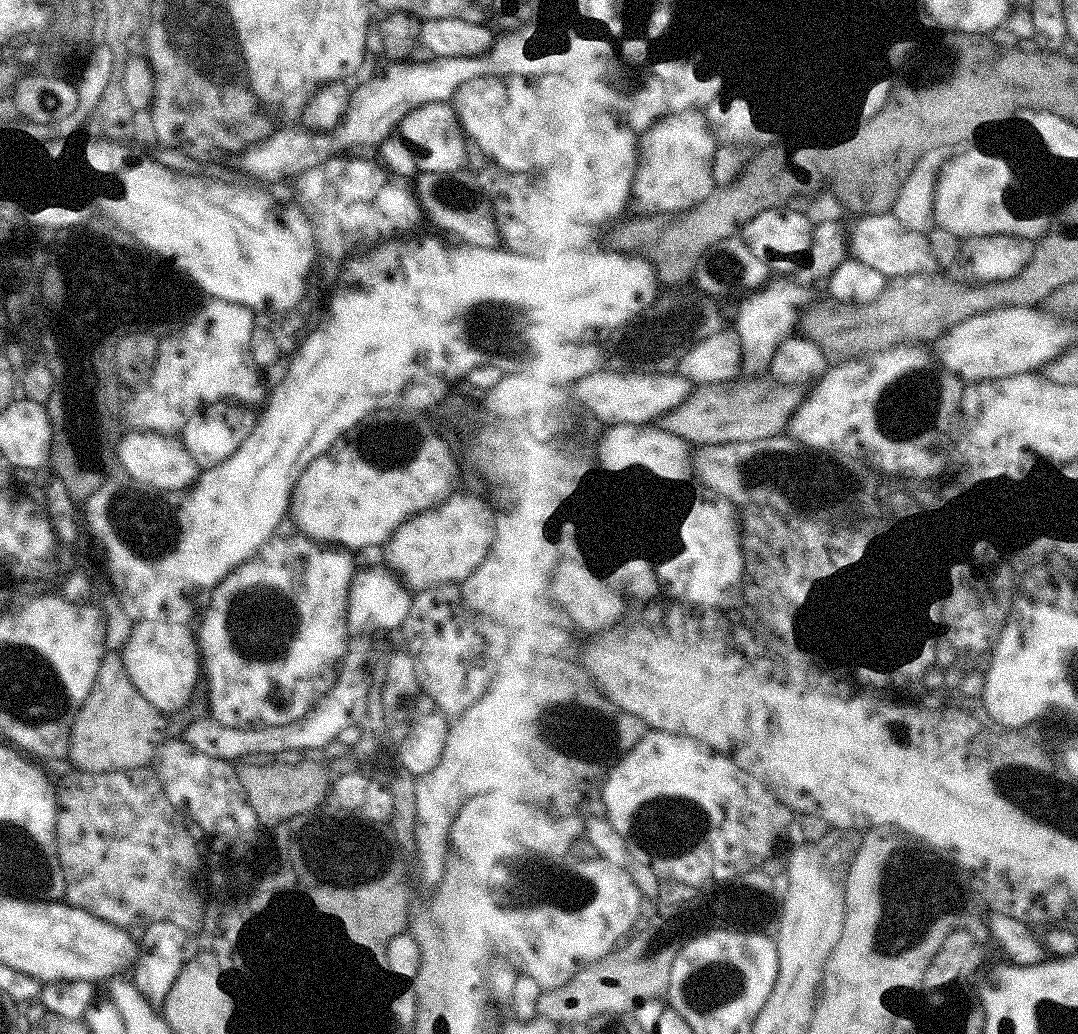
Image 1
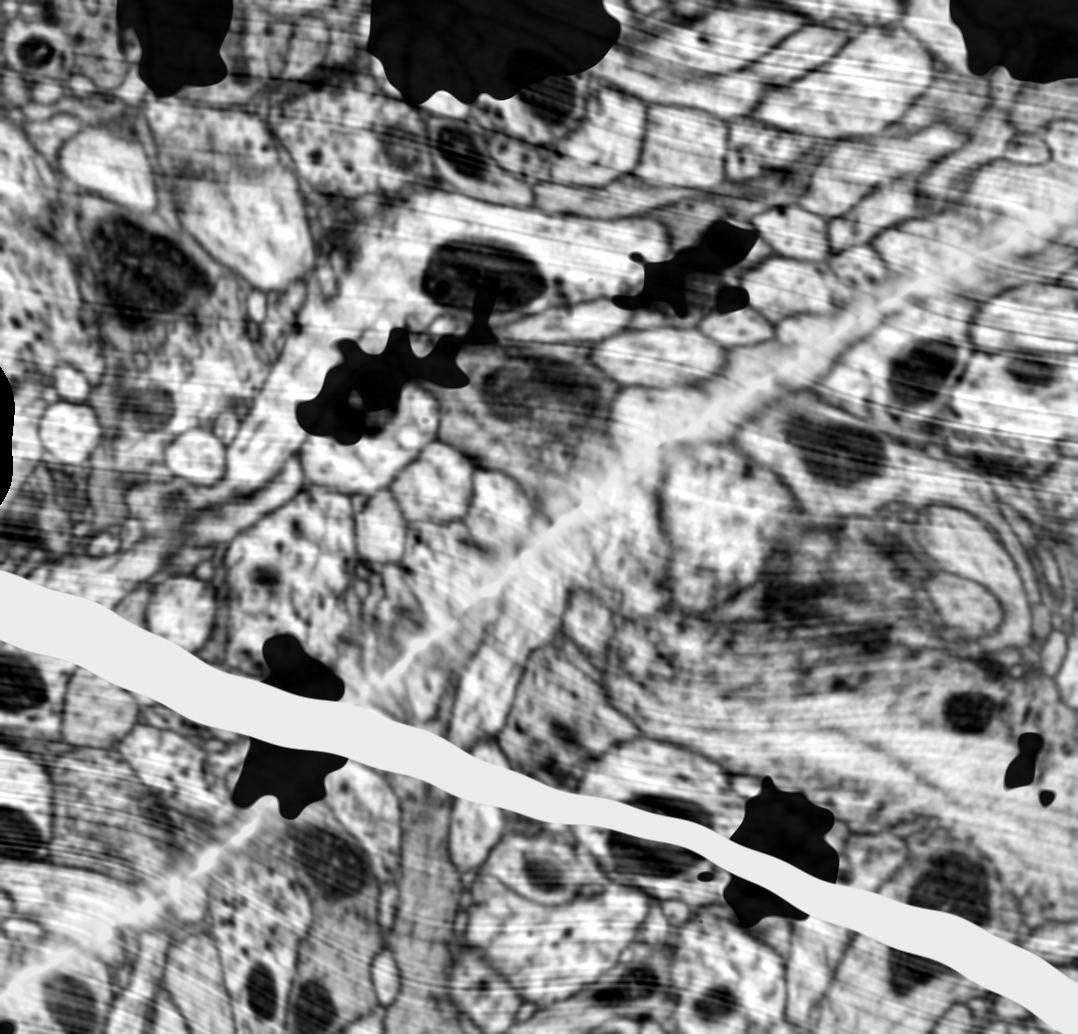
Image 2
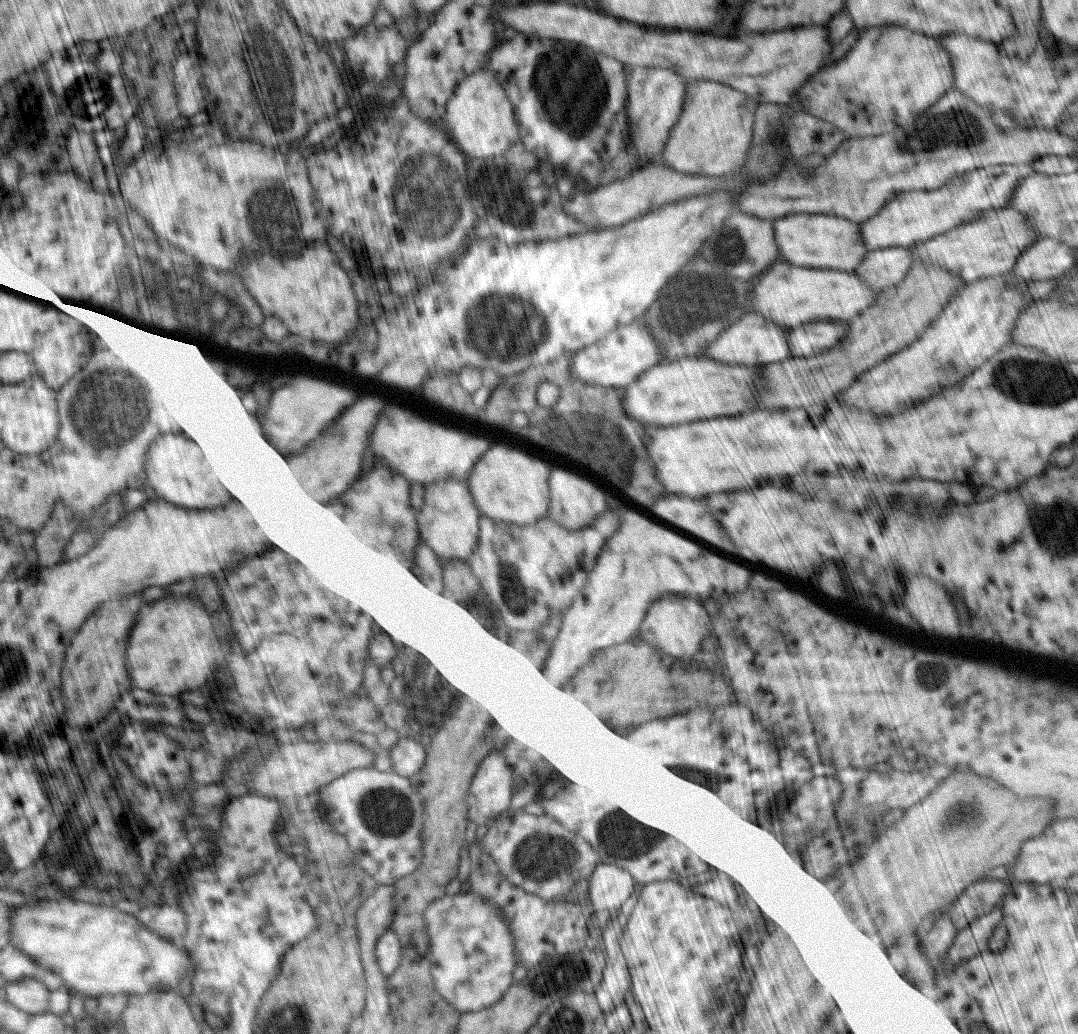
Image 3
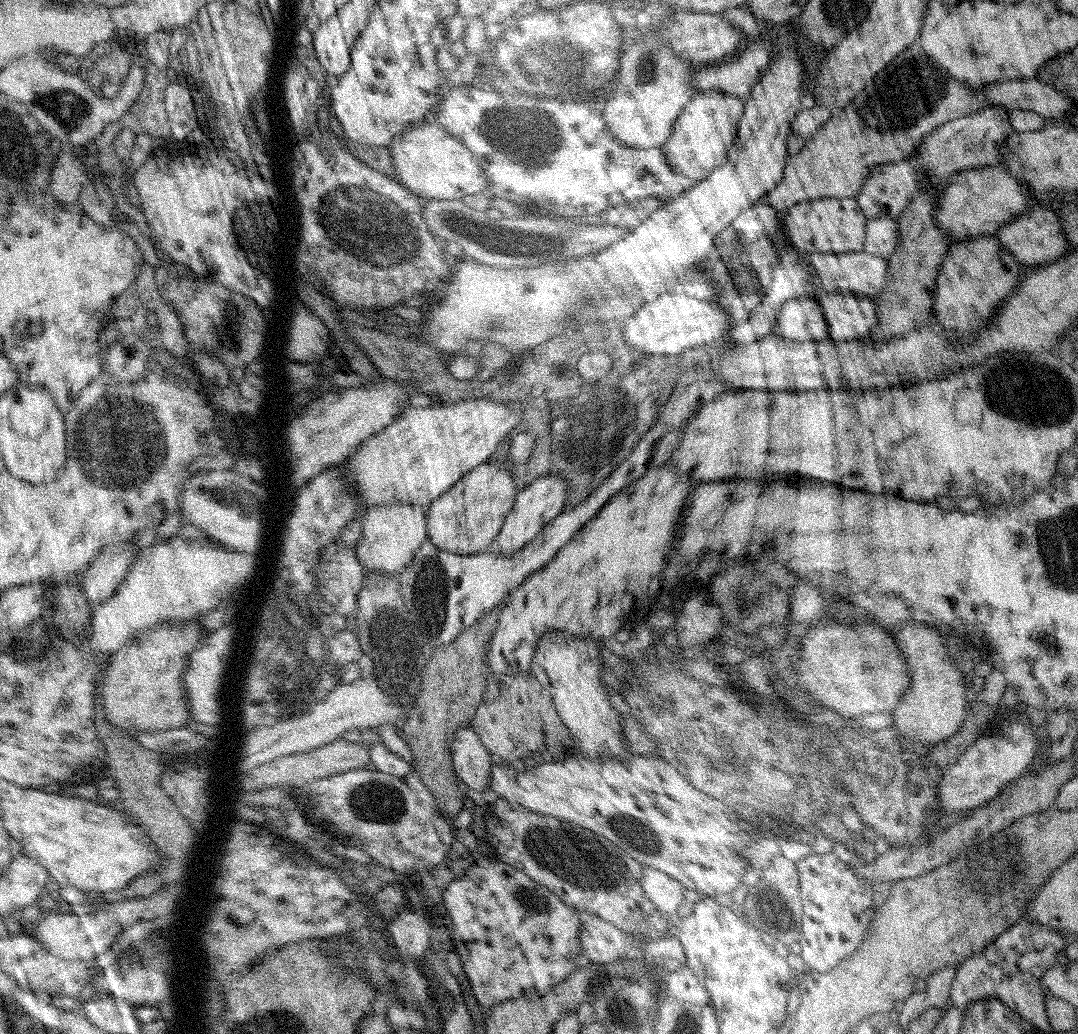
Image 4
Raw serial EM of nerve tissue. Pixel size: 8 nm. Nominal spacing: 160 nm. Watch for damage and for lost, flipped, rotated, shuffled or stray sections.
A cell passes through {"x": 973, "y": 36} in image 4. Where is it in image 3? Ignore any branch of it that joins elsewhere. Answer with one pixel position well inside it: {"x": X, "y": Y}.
{"x": 1041, "y": 92}

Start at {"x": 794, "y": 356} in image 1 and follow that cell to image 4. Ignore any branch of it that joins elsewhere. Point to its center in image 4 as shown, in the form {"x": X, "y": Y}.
{"x": 846, "y": 317}

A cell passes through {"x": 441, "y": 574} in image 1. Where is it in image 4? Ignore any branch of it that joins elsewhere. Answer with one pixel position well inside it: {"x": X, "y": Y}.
{"x": 473, "y": 514}

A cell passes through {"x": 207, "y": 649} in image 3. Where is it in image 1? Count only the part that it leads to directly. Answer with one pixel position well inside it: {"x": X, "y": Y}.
{"x": 163, "y": 658}

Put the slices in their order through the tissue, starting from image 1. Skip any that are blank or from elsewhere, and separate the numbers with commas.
1, 2, 3, 4

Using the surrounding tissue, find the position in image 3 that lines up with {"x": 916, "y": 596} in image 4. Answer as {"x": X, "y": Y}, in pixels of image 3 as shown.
{"x": 924, "y": 578}

